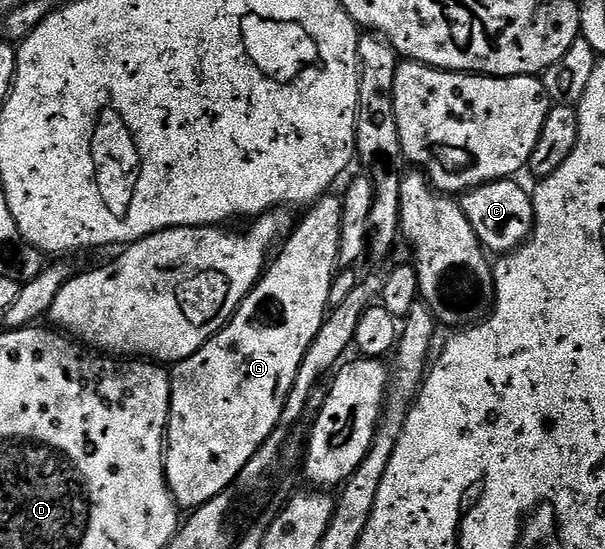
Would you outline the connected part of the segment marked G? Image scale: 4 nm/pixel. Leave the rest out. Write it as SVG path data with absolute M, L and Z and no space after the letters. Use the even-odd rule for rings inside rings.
M325 194L307 209L304 221L292 232L280 257L264 269L264 275L254 285L228 324L216 336L211 336L190 358L181 360L171 369L172 397L168 411L168 431L164 449L164 477L172 497L184 510L201 508L215 496L223 496L228 487L240 479L240 472L254 454L270 438L280 424L290 386L298 378L298 366L310 342L324 325L330 309L328 299L333 277L338 272L339 232L343 206L339 195Z

